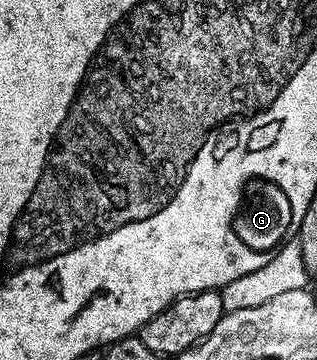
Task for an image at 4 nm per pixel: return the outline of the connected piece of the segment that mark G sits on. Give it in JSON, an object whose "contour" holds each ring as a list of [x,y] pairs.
{"contour":[[[251,175],[251,179],[243,179],[243,184],[239,187],[239,203],[235,203],[235,211],[231,211],[231,215],[235,215],[235,223],[229,223],[227,219],[231,235],[235,235],[235,239],[239,239],[239,243],[243,243],[243,247],[247,247],[255,259],[263,259],[263,267],[269,265],[273,257],[277,257],[281,248],[299,230],[296,223],[291,223],[291,187],[283,187],[279,179],[267,179],[267,175]]]}

